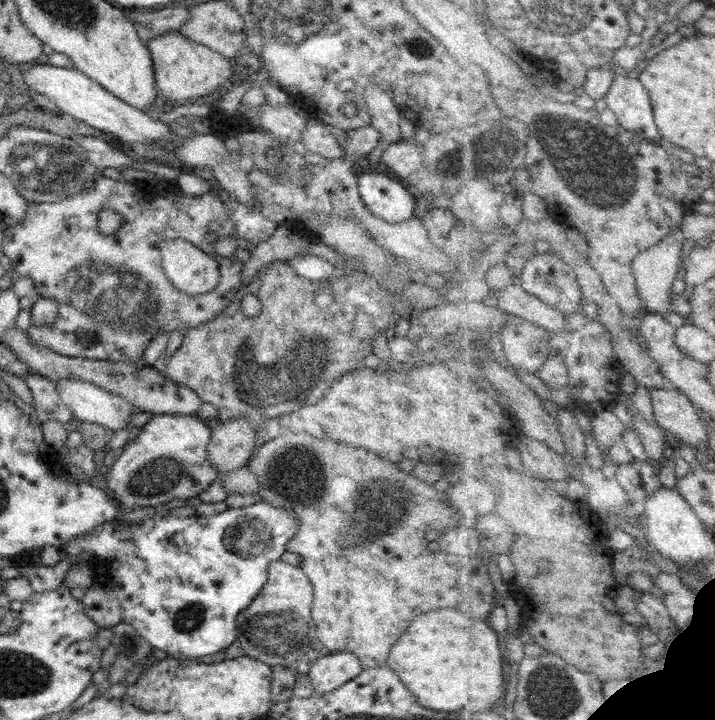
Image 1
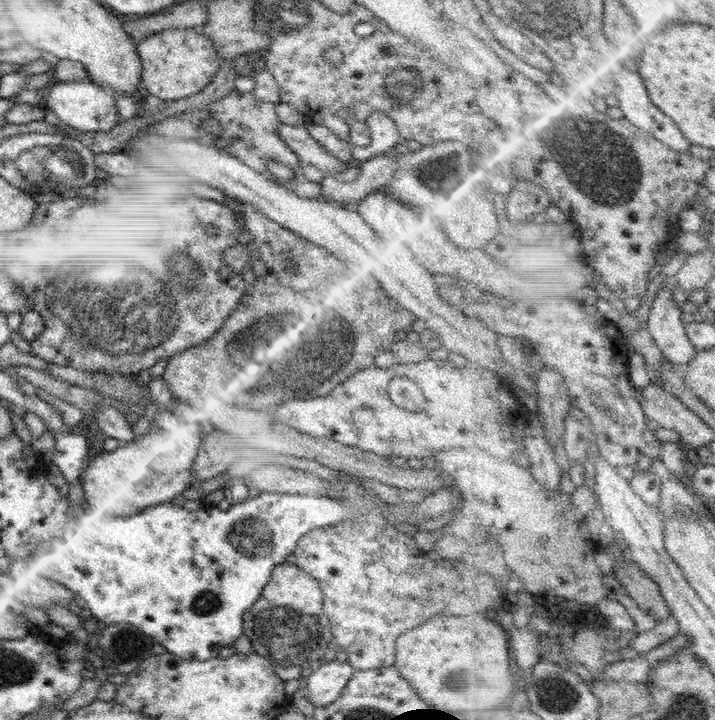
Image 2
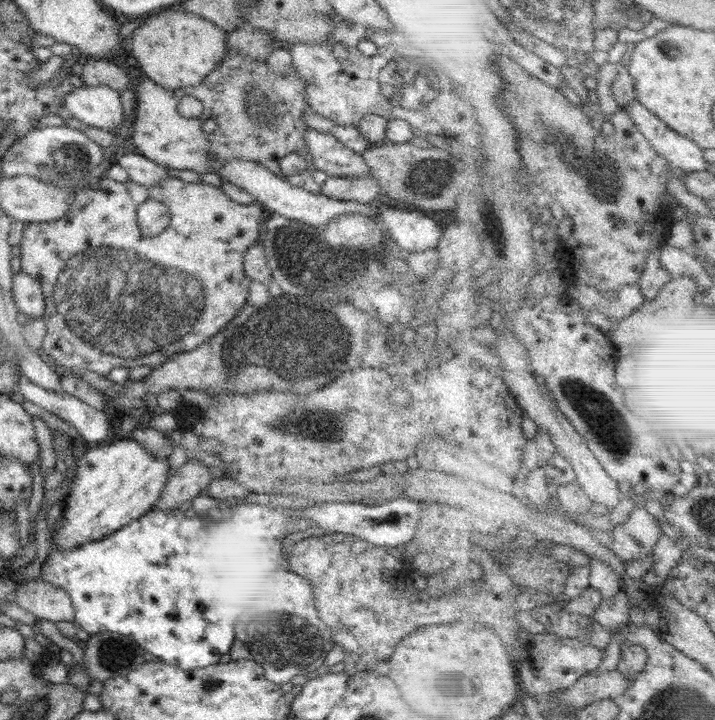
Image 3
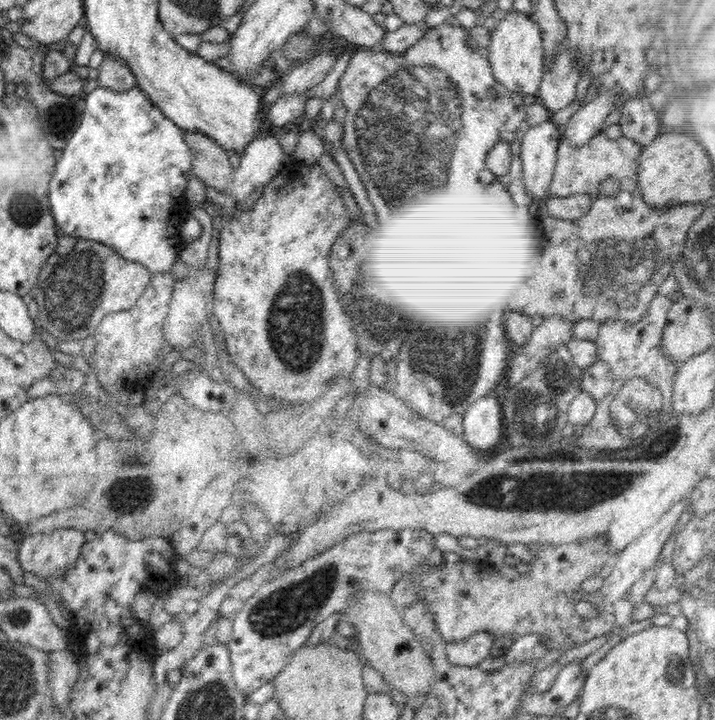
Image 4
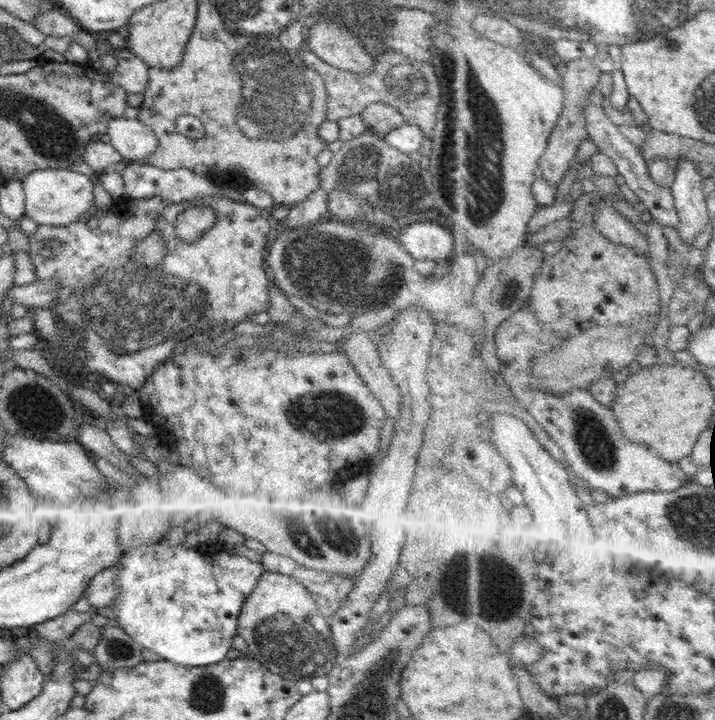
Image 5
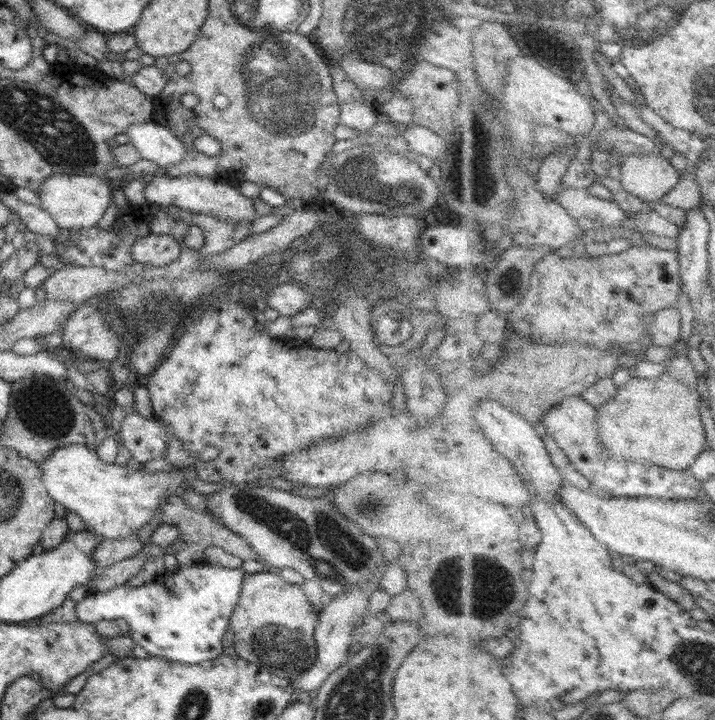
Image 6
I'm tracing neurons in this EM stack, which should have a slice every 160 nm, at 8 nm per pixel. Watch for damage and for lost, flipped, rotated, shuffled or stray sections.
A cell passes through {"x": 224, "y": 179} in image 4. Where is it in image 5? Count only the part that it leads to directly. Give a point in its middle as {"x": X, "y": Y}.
{"x": 150, "y": 518}

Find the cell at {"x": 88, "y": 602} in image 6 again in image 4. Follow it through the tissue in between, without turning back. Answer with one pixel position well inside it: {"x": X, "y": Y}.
{"x": 126, "y": 168}

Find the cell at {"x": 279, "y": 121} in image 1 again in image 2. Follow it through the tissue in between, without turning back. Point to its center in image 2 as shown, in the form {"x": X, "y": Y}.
{"x": 298, "y": 138}

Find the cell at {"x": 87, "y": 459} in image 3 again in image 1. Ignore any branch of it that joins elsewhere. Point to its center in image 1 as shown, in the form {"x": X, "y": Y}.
{"x": 169, "y": 461}

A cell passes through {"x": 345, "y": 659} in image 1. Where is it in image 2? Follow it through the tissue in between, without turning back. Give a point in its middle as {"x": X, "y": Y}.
{"x": 325, "y": 685}

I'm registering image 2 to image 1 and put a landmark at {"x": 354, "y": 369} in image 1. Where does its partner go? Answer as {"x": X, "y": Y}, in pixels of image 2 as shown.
{"x": 359, "y": 364}

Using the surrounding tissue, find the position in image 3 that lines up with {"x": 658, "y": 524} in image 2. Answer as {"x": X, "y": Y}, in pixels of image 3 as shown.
{"x": 653, "y": 529}

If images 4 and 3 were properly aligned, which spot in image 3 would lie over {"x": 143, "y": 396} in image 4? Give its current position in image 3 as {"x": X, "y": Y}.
{"x": 390, "y": 575}

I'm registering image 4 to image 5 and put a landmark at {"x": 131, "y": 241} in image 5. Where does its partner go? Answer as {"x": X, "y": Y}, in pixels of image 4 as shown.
{"x": 473, "y": 139}

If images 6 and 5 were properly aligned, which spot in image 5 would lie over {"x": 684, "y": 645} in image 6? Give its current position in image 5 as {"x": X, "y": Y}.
{"x": 691, "y": 645}

